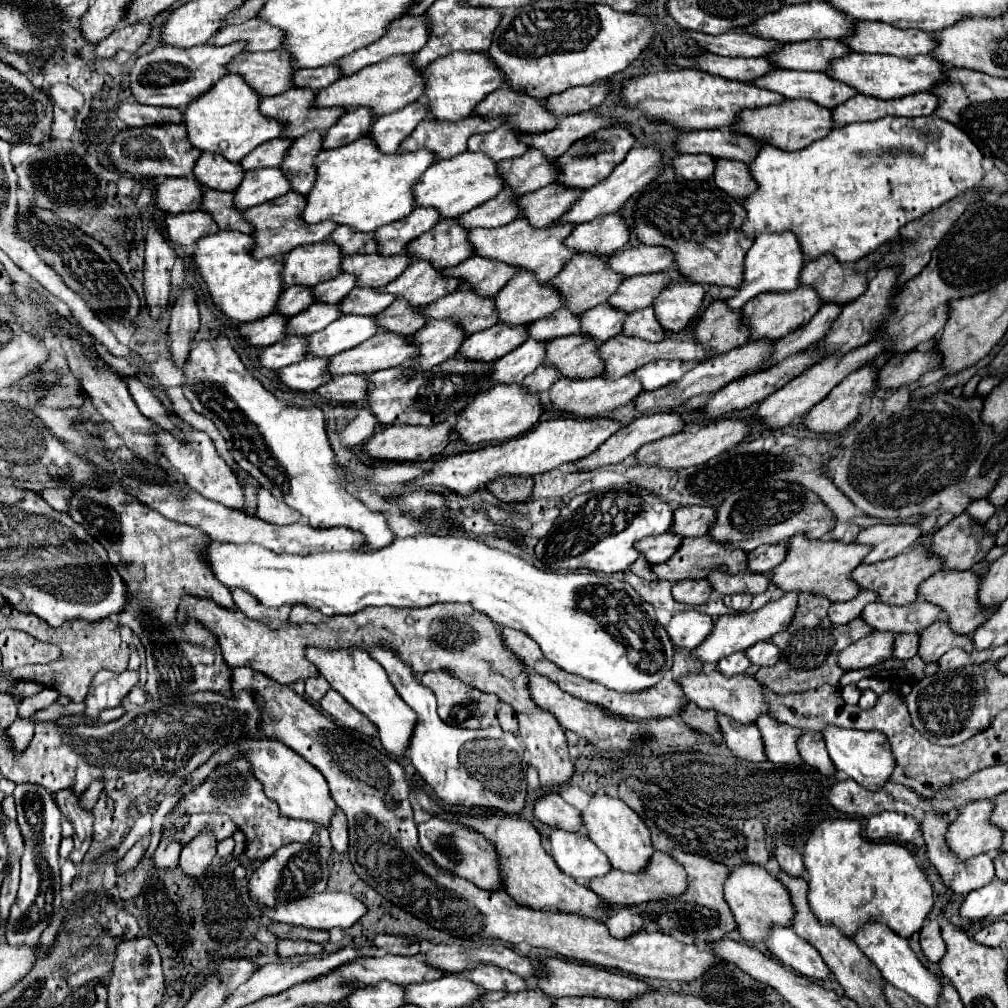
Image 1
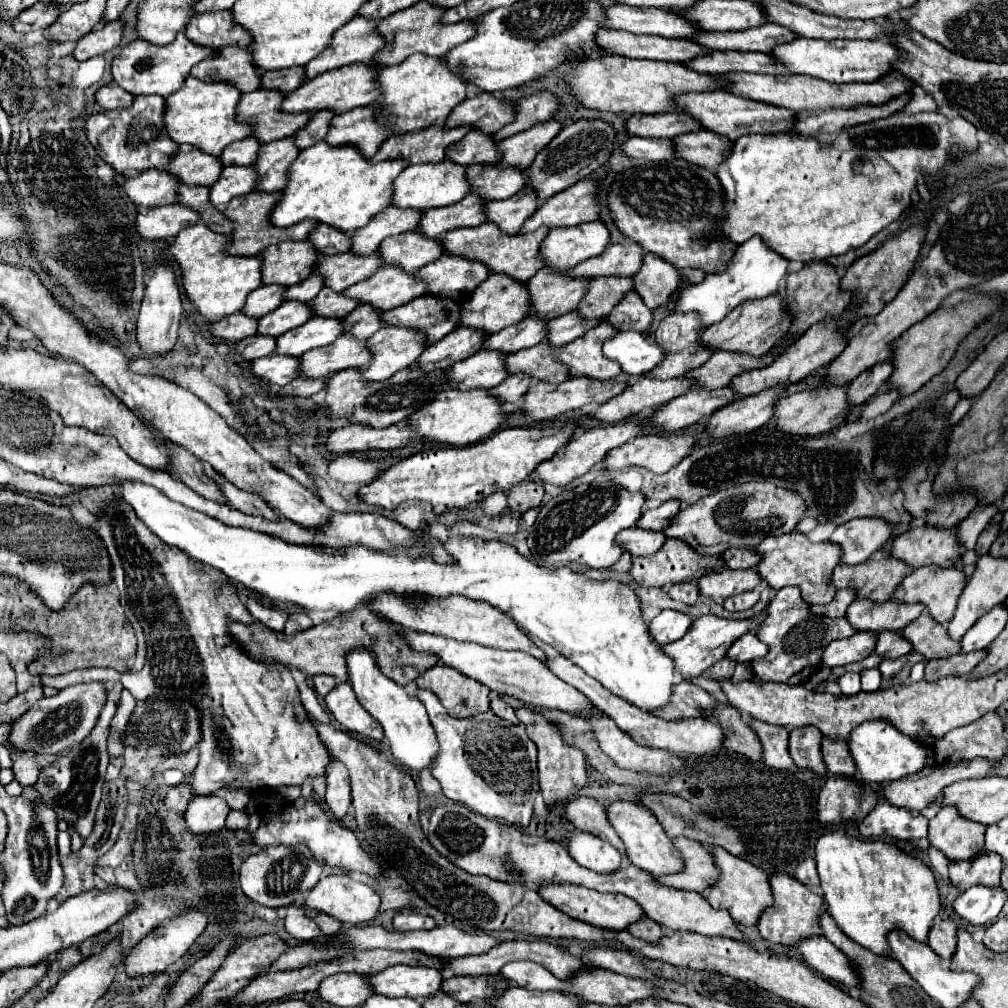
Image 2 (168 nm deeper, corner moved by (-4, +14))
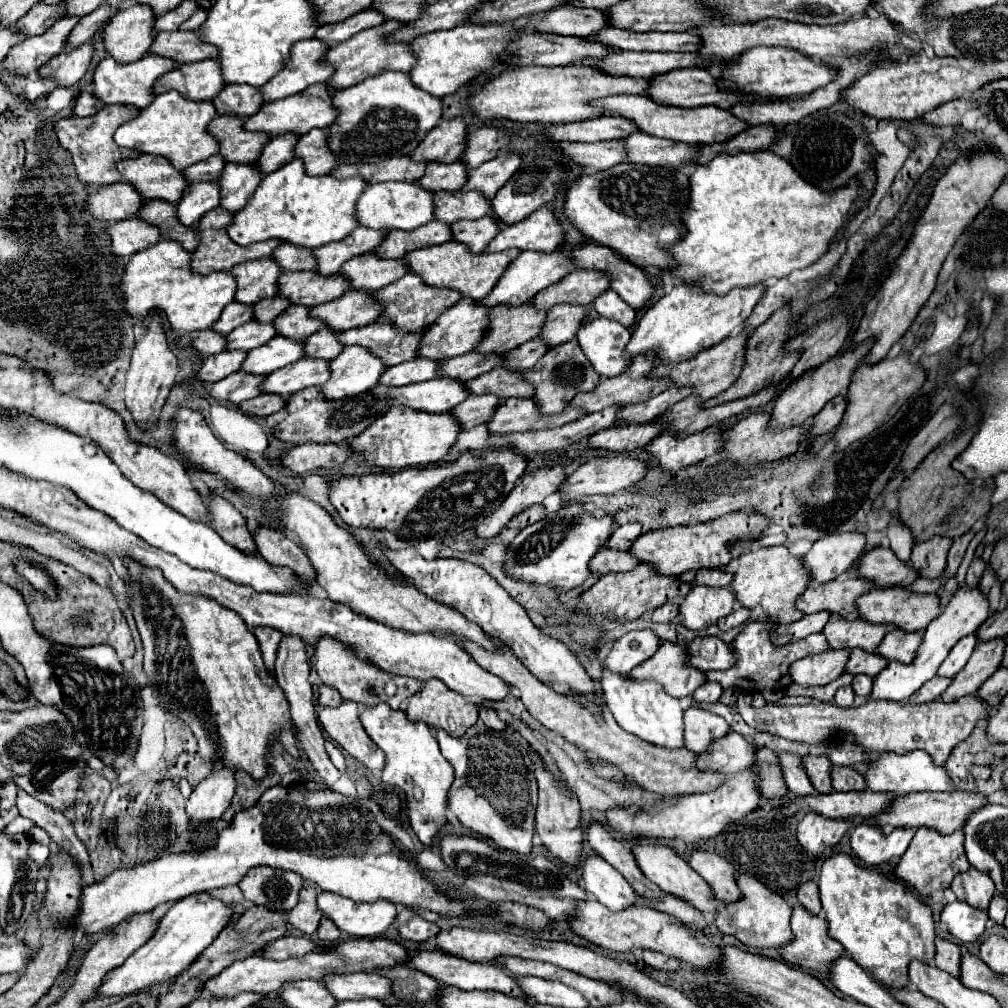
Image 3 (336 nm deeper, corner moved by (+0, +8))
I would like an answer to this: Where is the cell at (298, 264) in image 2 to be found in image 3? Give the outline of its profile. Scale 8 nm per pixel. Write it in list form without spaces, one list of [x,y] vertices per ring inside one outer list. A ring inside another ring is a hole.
[[[259,258],[243,262],[231,270],[237,278],[235,300],[243,304],[255,304],[263,298],[271,298],[279,292],[279,276],[285,270],[273,258]]]

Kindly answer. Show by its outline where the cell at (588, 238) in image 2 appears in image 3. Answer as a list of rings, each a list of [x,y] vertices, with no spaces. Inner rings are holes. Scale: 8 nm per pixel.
[[[555,250],[551,254],[543,254],[543,252],[521,252],[511,264],[509,268],[505,270],[505,274],[501,276],[501,280],[497,282],[497,286],[493,288],[493,292],[489,296],[483,298],[481,304],[491,304],[491,306],[497,306],[497,304],[523,304],[523,302],[529,302],[537,292],[545,290],[547,286],[559,282],[561,278],[565,278],[571,270],[575,268],[573,264],[573,258],[569,254],[565,254],[563,250]]]

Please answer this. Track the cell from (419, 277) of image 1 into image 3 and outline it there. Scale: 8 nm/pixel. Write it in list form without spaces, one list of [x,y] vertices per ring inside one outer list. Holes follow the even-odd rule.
[[[347,290],[343,296],[311,310],[311,314],[321,318],[325,326],[339,332],[371,324],[381,316],[381,312],[383,304],[379,304],[379,300],[375,300],[375,296],[367,290]]]

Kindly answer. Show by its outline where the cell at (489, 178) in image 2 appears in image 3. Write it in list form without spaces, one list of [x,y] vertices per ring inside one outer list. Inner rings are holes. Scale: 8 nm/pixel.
[[[457,190],[457,192],[437,192],[435,194],[435,218],[447,224],[457,220],[475,220],[491,212],[491,198],[479,190]]]

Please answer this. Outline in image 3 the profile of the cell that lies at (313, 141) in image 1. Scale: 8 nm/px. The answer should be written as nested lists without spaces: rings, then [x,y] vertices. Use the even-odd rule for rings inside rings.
[[[257,162],[251,164],[227,164],[223,170],[223,178],[219,178],[219,186],[223,188],[221,206],[239,212],[249,198],[255,194],[255,188],[261,184],[263,172],[257,168]]]

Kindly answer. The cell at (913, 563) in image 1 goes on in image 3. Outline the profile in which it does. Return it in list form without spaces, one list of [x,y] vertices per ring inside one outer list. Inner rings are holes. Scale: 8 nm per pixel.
[[[849,576],[843,580],[831,580],[819,586],[807,588],[803,596],[797,600],[797,608],[805,614],[829,610],[833,614],[841,614],[847,620],[859,618],[857,610],[857,598],[865,592],[875,588],[873,580],[861,578],[861,576]]]

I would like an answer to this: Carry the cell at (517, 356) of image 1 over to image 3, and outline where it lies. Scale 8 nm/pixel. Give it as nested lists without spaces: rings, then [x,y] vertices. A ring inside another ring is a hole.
[[[435,378],[401,388],[387,388],[377,384],[371,392],[375,396],[391,396],[409,408],[421,408],[427,412],[449,412],[471,396],[467,382],[459,378]]]

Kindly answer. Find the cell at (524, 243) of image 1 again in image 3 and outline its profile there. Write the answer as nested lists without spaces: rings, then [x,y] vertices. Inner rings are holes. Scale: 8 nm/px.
[[[449,240],[445,244],[437,244],[431,248],[421,248],[421,250],[409,252],[405,256],[405,260],[409,264],[409,270],[419,274],[425,284],[455,288],[463,296],[471,296],[473,300],[483,300],[495,288],[495,284],[499,282],[499,278],[503,276],[503,272],[511,264],[511,260],[515,260],[519,254],[521,254],[521,250],[517,250],[517,248],[503,250],[503,252],[475,254],[467,248],[467,244],[457,242],[457,240]]]

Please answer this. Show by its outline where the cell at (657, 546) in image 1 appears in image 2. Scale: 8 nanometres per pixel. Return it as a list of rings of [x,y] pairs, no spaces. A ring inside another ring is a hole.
[[[627,528],[615,536],[615,542],[623,546],[623,552],[629,552],[631,556],[649,556],[655,554],[655,550],[661,548],[661,544],[667,538],[661,532],[641,530],[641,528]]]

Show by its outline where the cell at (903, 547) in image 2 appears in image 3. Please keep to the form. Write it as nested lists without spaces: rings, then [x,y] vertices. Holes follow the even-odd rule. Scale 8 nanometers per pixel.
[[[877,546],[859,562],[859,574],[875,580],[877,586],[909,586],[921,578],[921,572],[911,562],[901,562],[891,548]]]

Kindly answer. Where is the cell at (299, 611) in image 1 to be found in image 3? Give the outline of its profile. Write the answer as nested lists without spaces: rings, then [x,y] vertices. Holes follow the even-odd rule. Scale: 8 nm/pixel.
[[[283,636],[281,642],[279,642],[277,660],[275,660],[275,678],[277,678],[277,684],[281,686],[281,690],[285,692],[285,698],[291,704],[291,720],[297,726],[297,740],[307,750],[307,756],[311,760],[313,768],[317,770],[317,774],[321,776],[325,788],[331,788],[333,782],[337,782],[337,778],[339,778],[339,770],[333,766],[333,762],[331,762],[331,758],[329,758],[329,754],[325,750],[325,738],[321,734],[321,728],[319,728],[317,716],[315,716],[313,688],[309,684],[309,674],[311,674],[311,666],[307,664],[305,642],[299,636]]]

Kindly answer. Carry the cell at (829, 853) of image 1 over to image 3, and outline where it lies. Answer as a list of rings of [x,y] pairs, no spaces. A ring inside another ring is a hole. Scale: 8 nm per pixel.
[[[837,852],[829,856],[821,866],[819,894],[821,894],[821,904],[823,904],[823,916],[829,922],[829,934],[837,942],[841,942],[843,948],[849,952],[849,956],[855,958],[855,962],[861,964],[861,968],[867,970],[881,984],[893,990],[905,988],[909,984],[907,964],[913,958],[925,964],[931,964],[933,954],[935,954],[933,912],[931,912],[931,906],[925,904],[913,890],[909,890],[905,882],[891,882],[877,870],[863,866],[861,862],[855,862],[853,856],[845,852]]]

